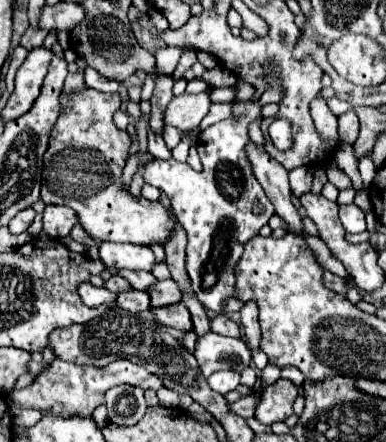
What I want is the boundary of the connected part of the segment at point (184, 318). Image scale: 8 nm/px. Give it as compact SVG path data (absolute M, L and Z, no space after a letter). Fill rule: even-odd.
M175 303L169 307L159 307L159 309L151 309L155 313L155 319L165 325L165 327L173 327L179 331L191 331L193 323L191 323L191 315L187 311L187 307L183 303Z

